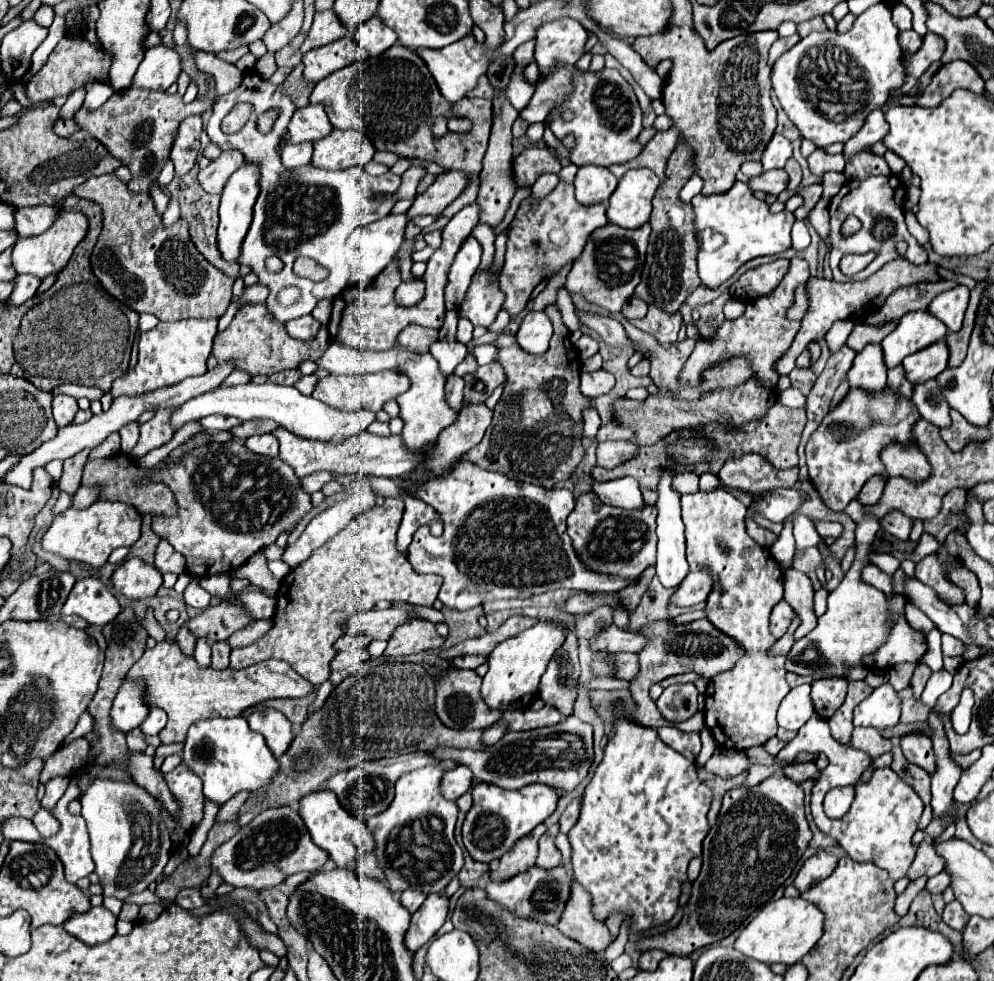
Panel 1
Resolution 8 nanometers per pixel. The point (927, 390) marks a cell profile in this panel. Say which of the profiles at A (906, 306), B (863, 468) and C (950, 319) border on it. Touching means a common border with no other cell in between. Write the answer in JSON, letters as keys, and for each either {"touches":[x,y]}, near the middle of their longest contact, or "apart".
{"A":"apart","B":{"touches":[916,408]},"C":"apart"}

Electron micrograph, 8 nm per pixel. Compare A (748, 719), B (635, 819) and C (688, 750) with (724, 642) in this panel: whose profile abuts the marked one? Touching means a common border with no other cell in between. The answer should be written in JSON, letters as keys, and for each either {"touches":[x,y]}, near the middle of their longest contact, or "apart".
{"A":{"touches":[732,640]},"B":{"touches":[641,725]},"C":{"touches":[678,729]}}

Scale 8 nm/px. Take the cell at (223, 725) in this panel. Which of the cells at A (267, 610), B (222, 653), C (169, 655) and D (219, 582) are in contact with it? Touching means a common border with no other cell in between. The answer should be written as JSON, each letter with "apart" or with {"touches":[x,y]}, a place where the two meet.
{"A":"apart","B":"apart","C":{"touches":[206,719]},"D":"apart"}

